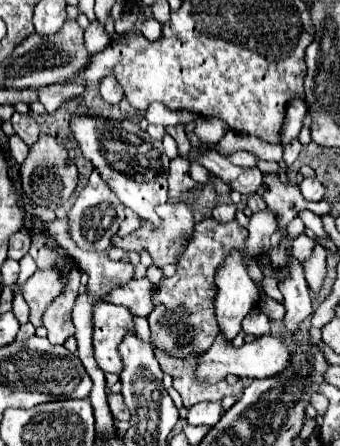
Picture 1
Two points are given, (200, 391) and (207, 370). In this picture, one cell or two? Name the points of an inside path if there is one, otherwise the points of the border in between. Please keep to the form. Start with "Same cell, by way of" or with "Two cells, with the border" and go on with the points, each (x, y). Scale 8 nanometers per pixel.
Two cells, with the border (203, 352), (202, 359), (199, 361), (198, 364), (198, 380), (211, 383), (225, 381)

